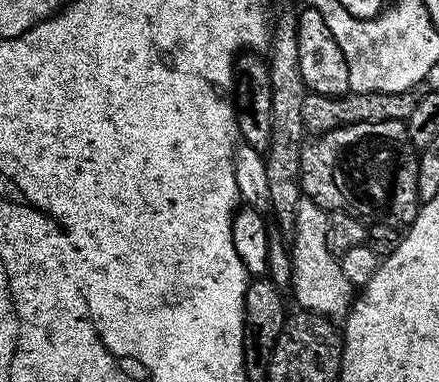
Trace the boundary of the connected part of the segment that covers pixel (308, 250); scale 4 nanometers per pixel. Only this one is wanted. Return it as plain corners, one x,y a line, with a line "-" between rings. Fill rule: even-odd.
304,197
298,199
299,203
295,206
295,239
289,242
291,256
291,286
290,293
295,294
295,298
300,302
298,304
303,308
323,308
319,306
343,306
350,307
353,301
353,290
351,294
351,278
343,271
343,266
338,257
332,254
329,244
327,243
327,233
329,224
327,223
329,214
317,204
313,204

